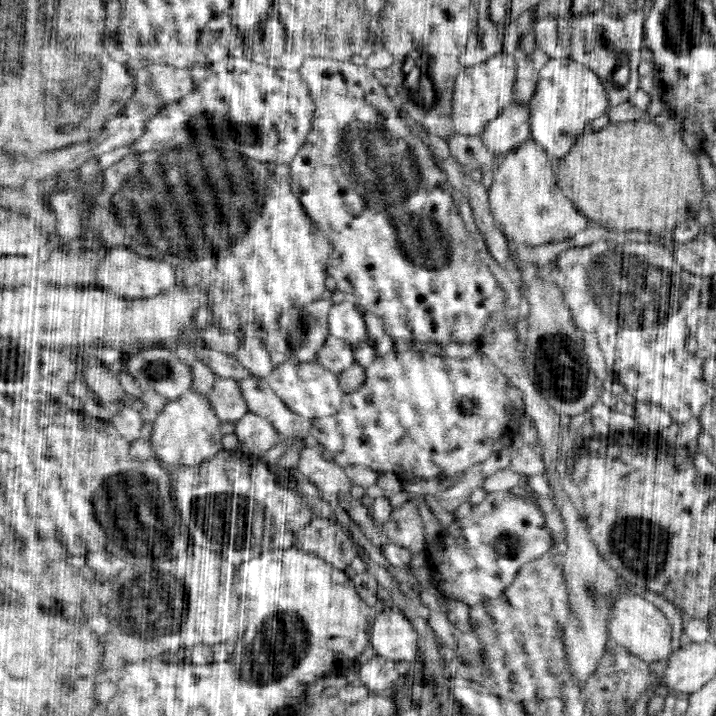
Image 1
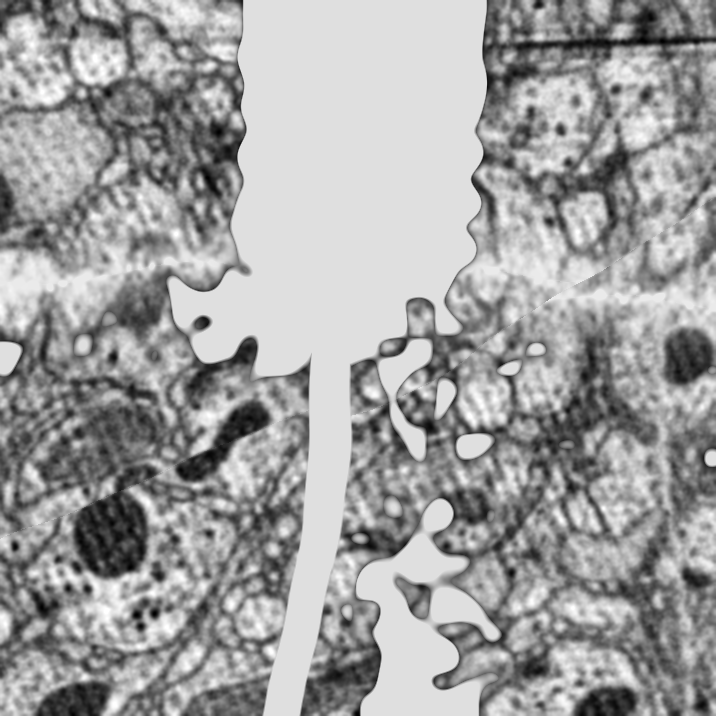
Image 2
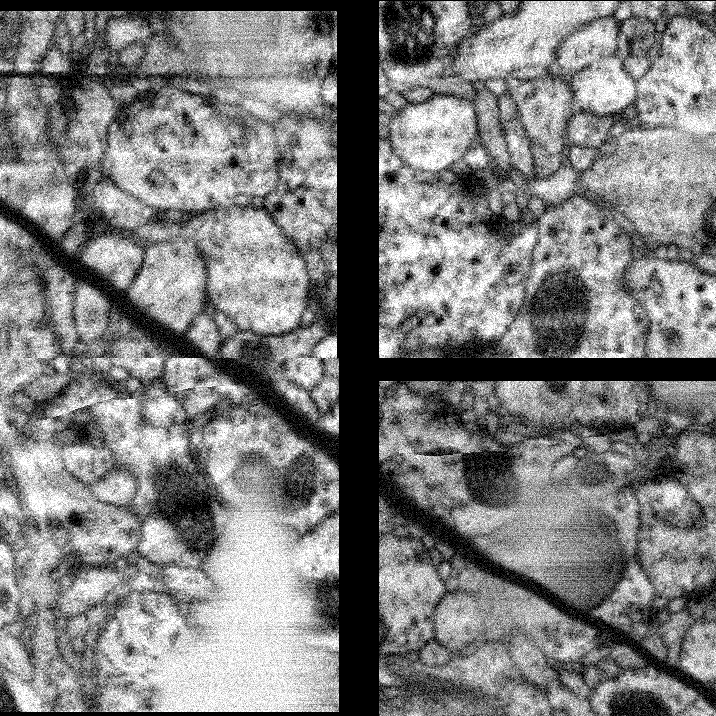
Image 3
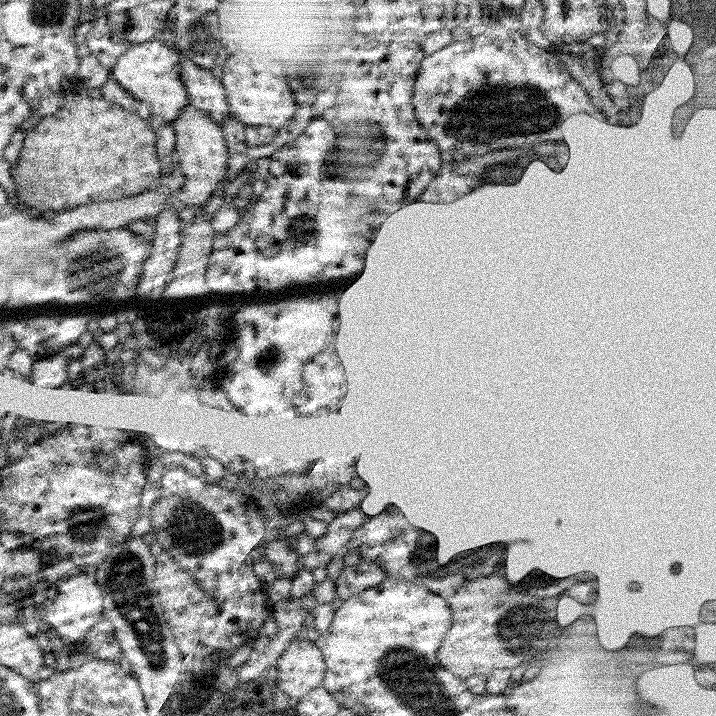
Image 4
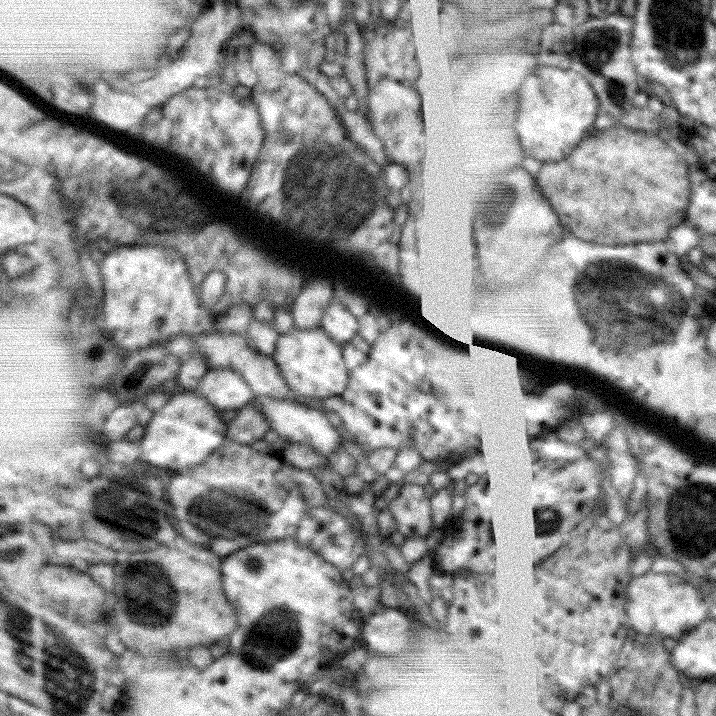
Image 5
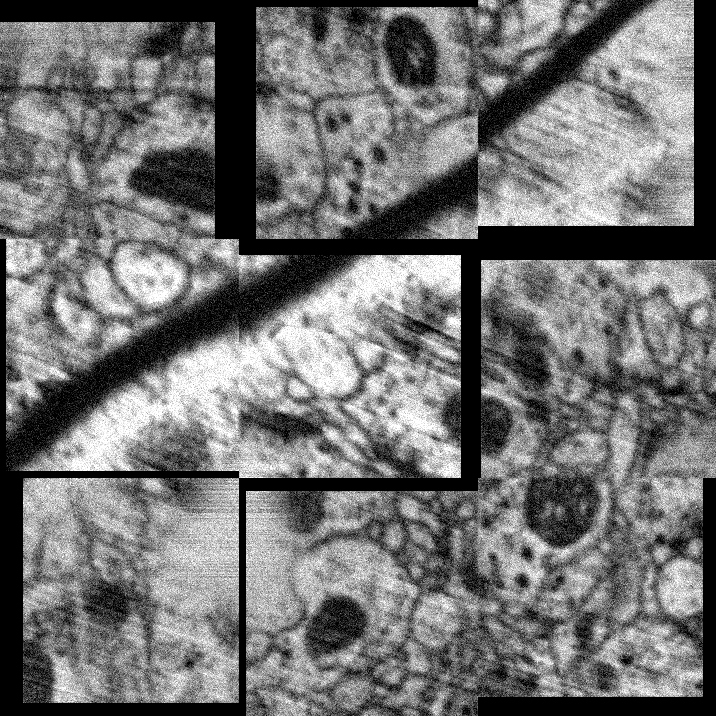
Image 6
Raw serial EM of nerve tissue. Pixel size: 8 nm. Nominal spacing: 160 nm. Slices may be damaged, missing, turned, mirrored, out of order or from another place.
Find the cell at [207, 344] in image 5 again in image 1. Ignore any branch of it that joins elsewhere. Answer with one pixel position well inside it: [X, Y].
[261, 398]

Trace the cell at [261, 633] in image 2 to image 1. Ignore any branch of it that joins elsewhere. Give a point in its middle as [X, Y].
[395, 638]

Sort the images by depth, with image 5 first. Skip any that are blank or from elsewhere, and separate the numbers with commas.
5, 1, 4, 6, 3, 2

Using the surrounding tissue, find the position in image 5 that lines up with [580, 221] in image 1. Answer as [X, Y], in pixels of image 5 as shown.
[582, 232]

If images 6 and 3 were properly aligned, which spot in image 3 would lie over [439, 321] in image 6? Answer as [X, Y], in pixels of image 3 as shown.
[474, 385]

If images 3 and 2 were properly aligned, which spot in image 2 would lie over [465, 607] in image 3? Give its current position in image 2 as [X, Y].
[259, 607]

